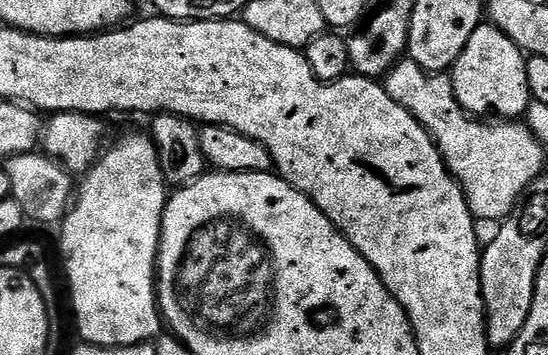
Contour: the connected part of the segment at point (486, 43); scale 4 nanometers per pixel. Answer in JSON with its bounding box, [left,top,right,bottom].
[450,23,529,120]

